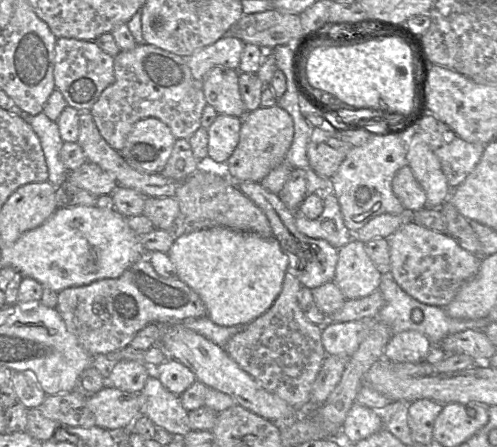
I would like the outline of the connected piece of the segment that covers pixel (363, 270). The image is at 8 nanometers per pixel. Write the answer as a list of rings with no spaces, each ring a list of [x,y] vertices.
[[[352,239],[338,249],[333,282],[346,300],[355,300],[379,290],[382,274],[366,253],[365,243]]]

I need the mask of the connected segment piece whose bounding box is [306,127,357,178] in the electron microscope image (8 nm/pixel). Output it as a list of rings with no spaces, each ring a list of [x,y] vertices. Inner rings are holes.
[[[313,127],[306,149],[309,165],[319,177],[332,178],[352,147],[357,146],[351,146],[338,139],[333,133],[324,131],[319,127]]]

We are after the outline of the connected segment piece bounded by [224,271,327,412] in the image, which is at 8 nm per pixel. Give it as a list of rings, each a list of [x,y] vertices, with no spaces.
[[[287,271],[281,292],[272,306],[261,316],[247,324],[224,346],[226,353],[258,384],[268,392],[285,400],[298,412],[303,412],[309,407],[312,385],[324,359],[327,357],[321,341],[322,327],[311,323],[299,306],[298,294],[301,288],[302,285],[299,280]]]

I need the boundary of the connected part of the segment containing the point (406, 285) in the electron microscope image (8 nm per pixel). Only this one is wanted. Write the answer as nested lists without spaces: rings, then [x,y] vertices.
[[[408,222],[388,239],[390,247],[390,276],[411,297],[427,305],[445,308],[459,288],[479,271],[481,257],[462,248],[448,234]]]

